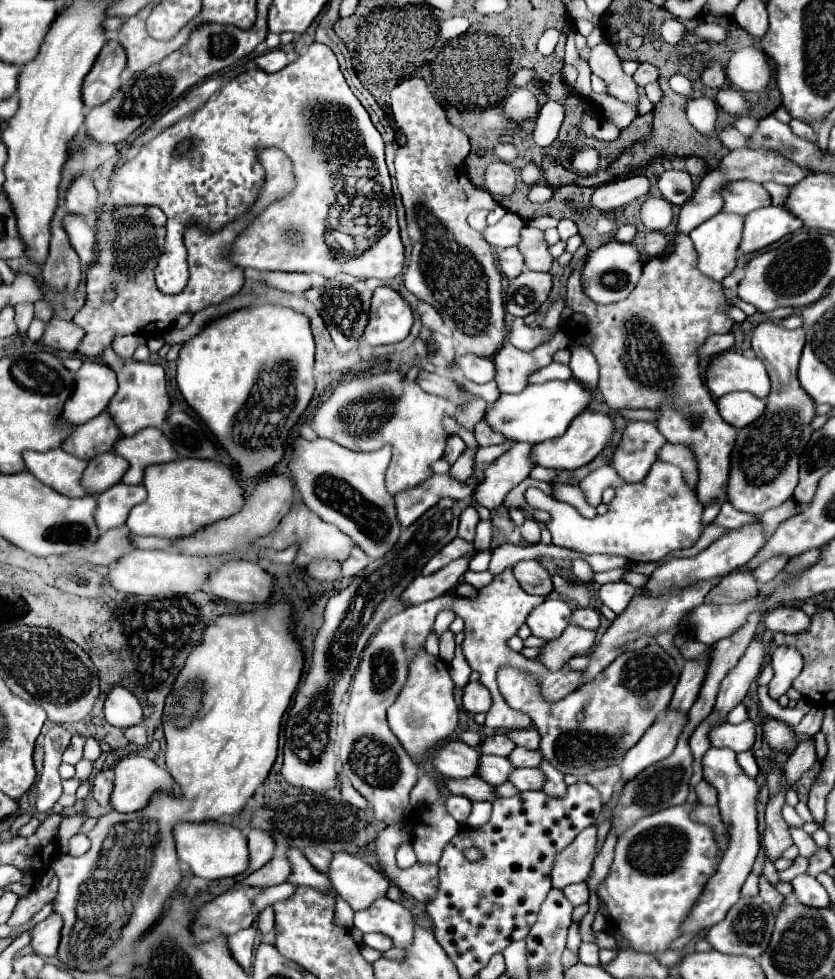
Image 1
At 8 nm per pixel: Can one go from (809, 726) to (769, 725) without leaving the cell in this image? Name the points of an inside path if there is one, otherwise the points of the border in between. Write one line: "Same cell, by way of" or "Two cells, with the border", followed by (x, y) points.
Two cells, with the border (793, 728), (793, 730), (796, 731), (798, 735), (801, 735), (805, 738)

